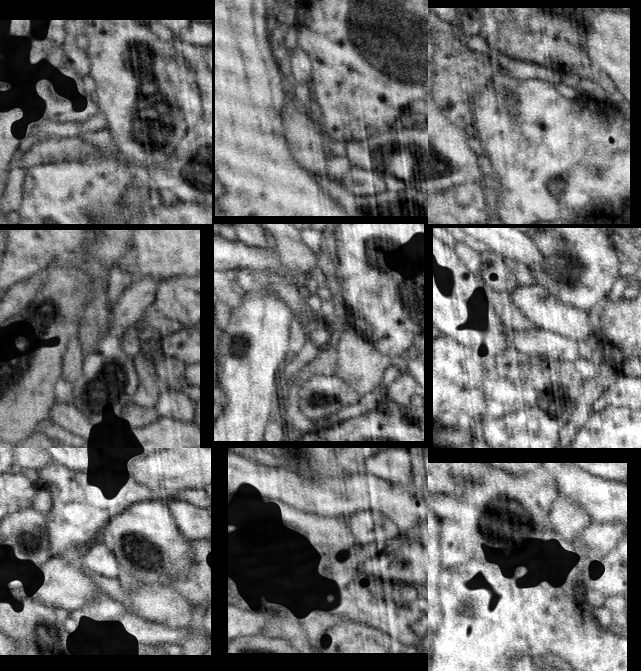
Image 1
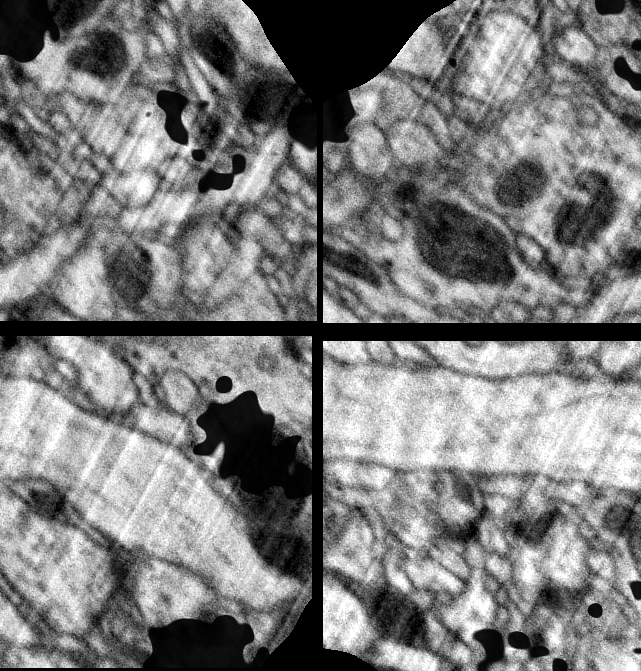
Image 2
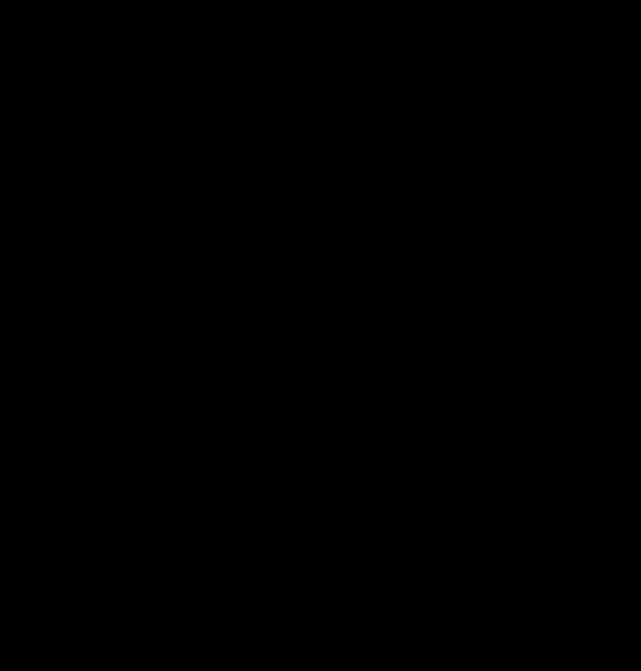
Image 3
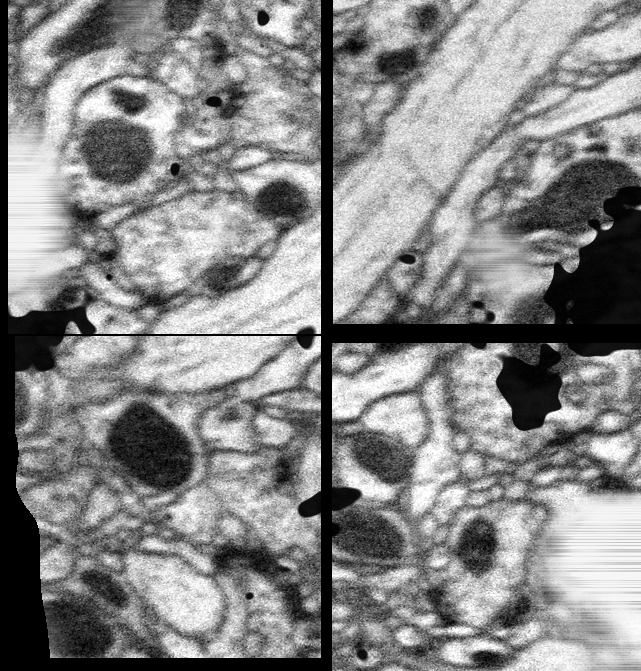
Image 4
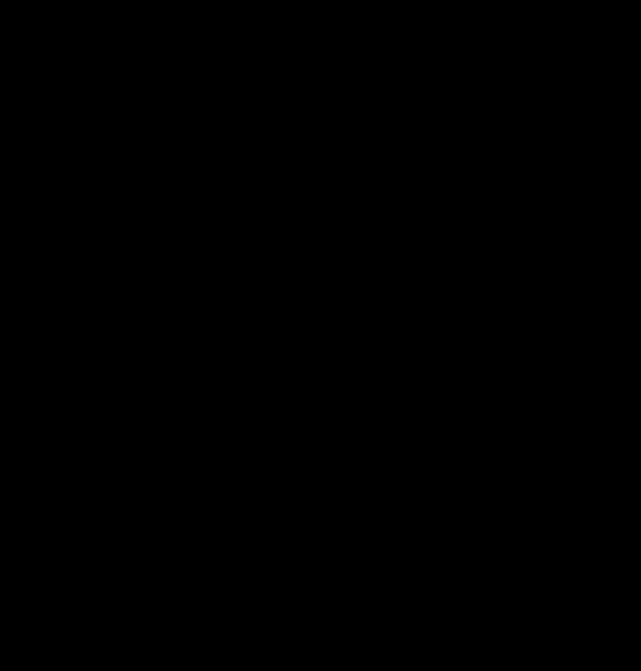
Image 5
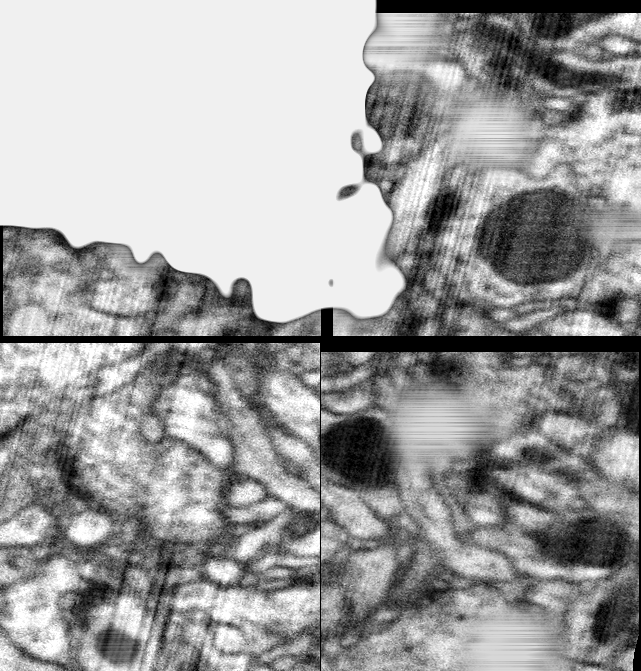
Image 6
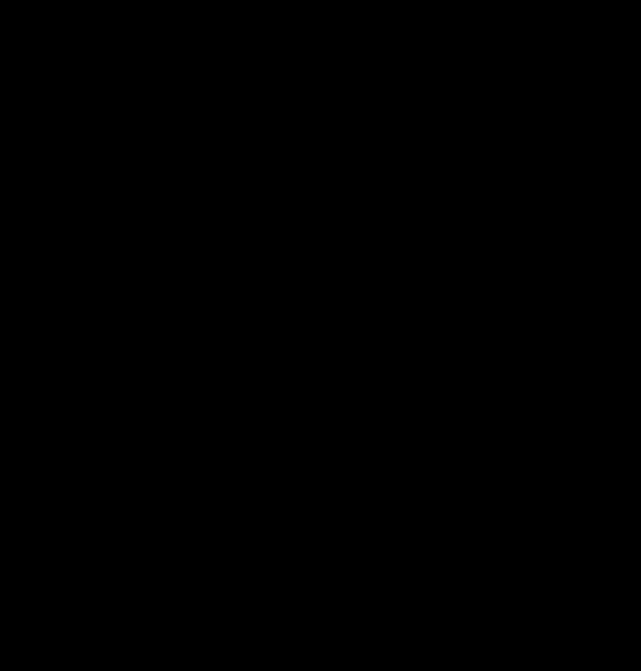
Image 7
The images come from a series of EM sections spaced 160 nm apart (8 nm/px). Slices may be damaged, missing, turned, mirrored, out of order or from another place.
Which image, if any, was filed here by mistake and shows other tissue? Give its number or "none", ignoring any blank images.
1

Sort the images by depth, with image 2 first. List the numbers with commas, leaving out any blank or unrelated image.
2, 4, 6

